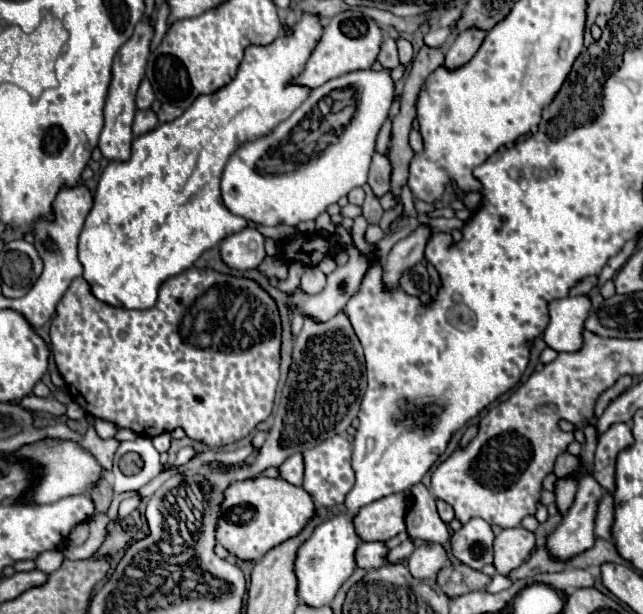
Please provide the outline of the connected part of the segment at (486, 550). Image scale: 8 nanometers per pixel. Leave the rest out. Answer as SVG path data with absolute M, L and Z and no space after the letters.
M471 518L451 536L451 552L473 570L481 570L493 560L493 530L483 518Z

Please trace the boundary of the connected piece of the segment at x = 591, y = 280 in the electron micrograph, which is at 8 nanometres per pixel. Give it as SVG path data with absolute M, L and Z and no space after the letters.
M589 276L589 278L583 278L575 288L571 288L569 296L577 296L577 294L587 294L593 286L596 286L598 283L597 276Z

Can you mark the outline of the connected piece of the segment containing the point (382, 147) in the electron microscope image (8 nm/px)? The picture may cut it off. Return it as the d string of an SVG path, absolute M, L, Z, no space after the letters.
M387 120L377 136L377 152L387 154L389 152L389 142L391 142L391 120Z

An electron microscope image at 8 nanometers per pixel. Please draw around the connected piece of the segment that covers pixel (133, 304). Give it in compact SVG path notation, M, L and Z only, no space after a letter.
M303 14L293 36L279 36L269 46L249 46L233 82L211 96L199 96L177 120L157 126L147 136L137 136L129 162L109 162L97 184L95 202L79 238L83 278L89 282L91 294L97 300L129 310L153 308L159 288L167 278L185 272L205 250L247 226L245 218L231 214L219 200L221 172L239 142L245 142L247 136L265 136L309 96L309 88L287 82L303 70L321 32L319 18Z

